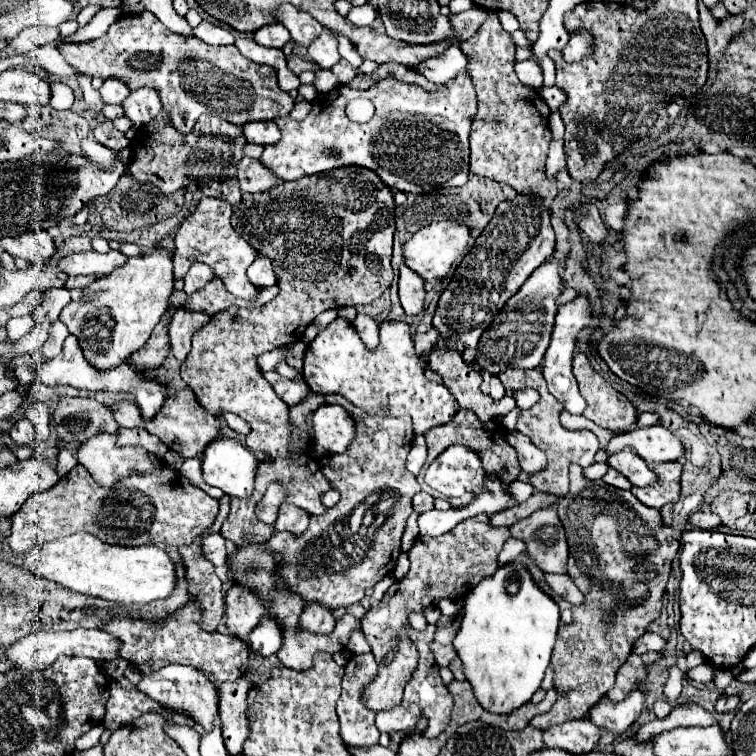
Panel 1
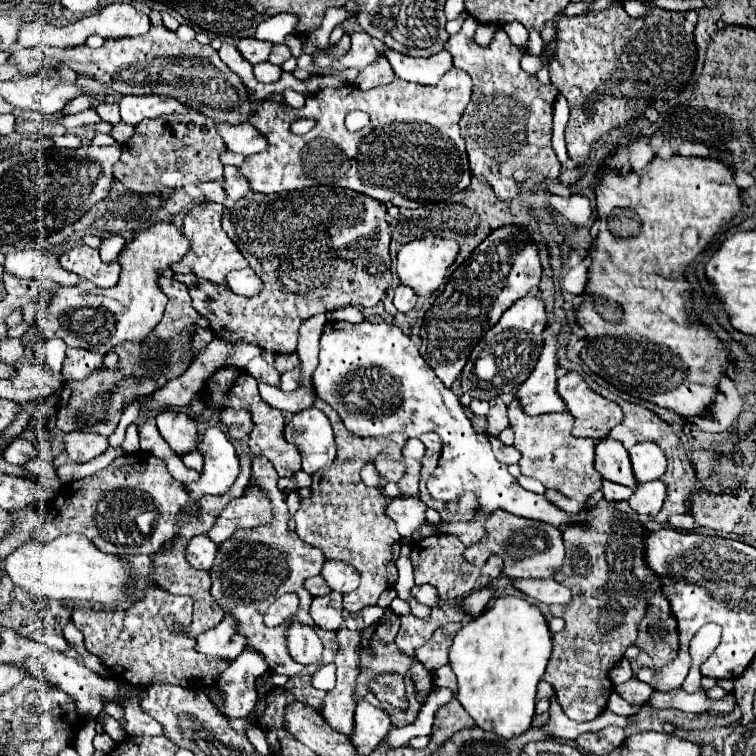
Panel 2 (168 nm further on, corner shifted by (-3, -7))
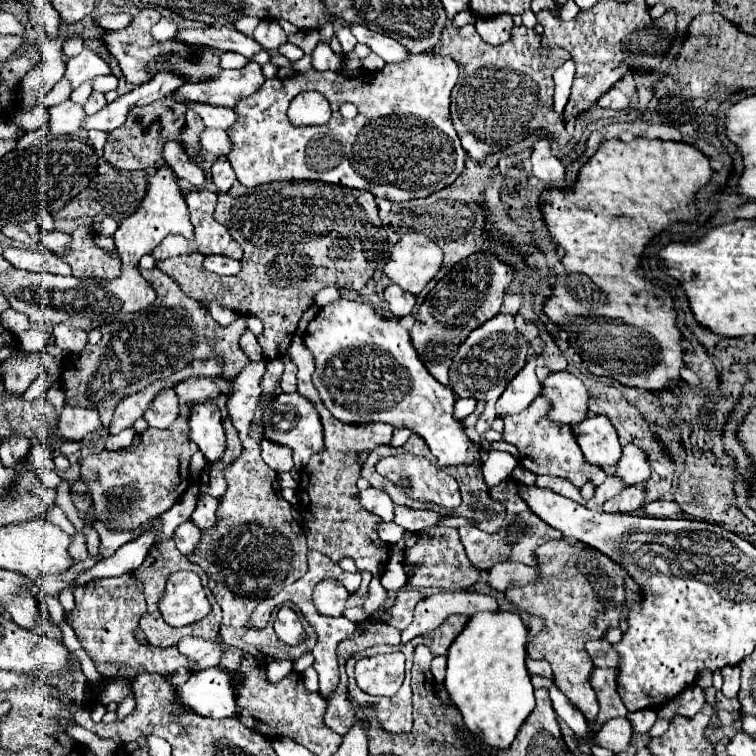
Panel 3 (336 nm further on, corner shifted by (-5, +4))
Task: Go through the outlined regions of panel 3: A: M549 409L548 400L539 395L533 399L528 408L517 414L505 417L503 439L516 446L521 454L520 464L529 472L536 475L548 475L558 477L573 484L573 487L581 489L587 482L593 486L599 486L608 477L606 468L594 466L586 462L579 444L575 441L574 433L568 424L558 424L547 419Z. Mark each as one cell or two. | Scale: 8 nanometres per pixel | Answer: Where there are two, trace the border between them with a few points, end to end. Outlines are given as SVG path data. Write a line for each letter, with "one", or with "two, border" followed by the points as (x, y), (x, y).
A: one

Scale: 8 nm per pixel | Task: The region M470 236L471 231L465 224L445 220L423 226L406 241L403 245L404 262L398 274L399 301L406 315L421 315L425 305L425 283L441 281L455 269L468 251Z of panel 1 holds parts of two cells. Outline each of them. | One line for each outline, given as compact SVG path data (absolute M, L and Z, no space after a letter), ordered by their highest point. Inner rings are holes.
M451 220L430 223L416 231L403 245L403 264L417 272L425 283L441 281L466 255L470 246L470 236L471 231L465 224Z
M401 264L399 268L398 295L401 307L406 315L420 316L425 305L425 282L406 264Z

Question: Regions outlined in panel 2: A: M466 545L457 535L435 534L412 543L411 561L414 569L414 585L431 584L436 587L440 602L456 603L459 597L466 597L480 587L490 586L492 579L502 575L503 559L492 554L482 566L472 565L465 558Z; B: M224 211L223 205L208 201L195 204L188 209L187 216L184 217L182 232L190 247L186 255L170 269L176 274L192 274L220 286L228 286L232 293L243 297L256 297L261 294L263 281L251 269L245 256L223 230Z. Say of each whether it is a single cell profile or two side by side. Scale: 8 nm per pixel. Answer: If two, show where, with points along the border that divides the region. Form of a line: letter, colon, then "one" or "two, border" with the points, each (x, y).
A: one
B: two, border (248, 266), (233, 270), (226, 278), (228, 285)

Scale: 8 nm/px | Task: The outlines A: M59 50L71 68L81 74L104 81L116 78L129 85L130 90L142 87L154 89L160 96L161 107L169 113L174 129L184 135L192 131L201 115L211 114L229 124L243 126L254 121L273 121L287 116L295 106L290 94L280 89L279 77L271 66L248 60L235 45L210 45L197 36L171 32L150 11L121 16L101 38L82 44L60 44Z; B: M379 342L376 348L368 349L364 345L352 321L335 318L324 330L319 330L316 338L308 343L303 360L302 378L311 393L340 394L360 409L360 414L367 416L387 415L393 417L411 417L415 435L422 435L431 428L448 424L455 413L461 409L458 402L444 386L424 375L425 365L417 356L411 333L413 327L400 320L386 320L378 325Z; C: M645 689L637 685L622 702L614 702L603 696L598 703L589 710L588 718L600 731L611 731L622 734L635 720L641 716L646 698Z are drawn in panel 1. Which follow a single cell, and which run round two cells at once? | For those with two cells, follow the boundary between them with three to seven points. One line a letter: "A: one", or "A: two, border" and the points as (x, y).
A: one
B: one
C: one

